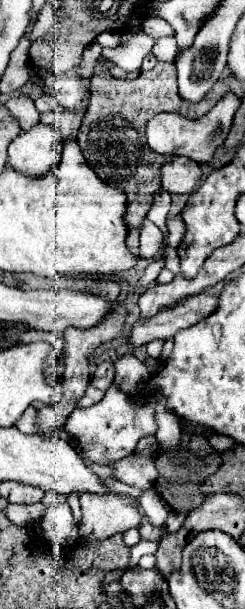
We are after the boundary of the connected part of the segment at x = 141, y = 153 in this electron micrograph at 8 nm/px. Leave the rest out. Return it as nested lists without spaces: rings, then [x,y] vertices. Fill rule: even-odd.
[[[158,62],[150,72],[142,72],[136,80],[118,80],[108,72],[100,72],[94,76],[90,86],[90,104],[82,118],[78,144],[80,150],[90,164],[90,168],[102,178],[102,182],[110,186],[124,188],[128,194],[128,214],[126,224],[130,228],[128,248],[132,254],[138,254],[140,246],[140,230],[144,218],[152,206],[152,196],[160,188],[160,164],[170,160],[170,156],[160,156],[152,152],[144,140],[146,124],[152,116],[160,112],[178,112],[188,118],[204,116],[216,102],[228,92],[228,86],[218,80],[214,88],[196,104],[186,102],[178,96],[176,88],[176,66],[168,62]],[[156,158],[156,160],[154,160]]]

